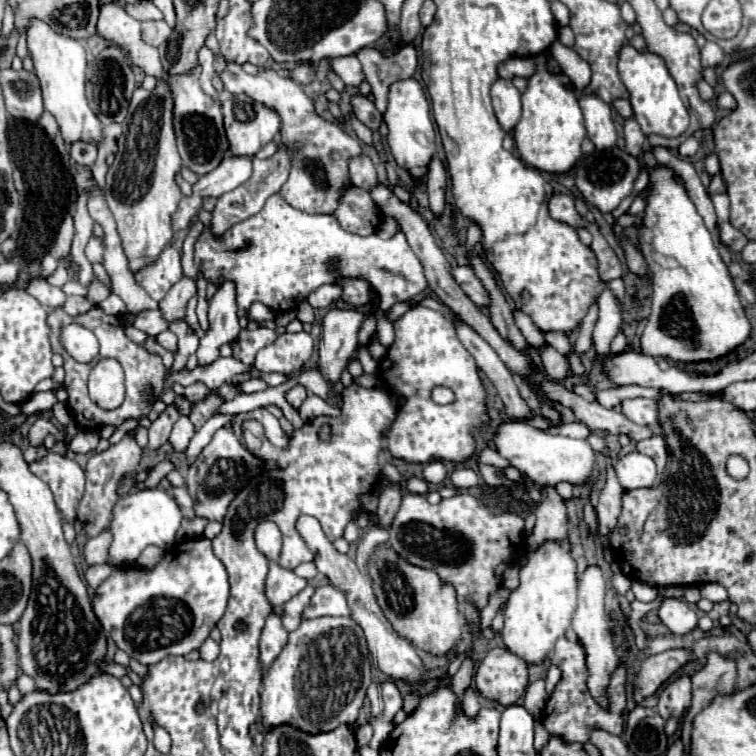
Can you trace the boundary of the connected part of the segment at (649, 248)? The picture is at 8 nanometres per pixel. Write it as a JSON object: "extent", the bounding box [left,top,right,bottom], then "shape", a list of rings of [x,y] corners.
{"extent":[638,157,750,363],"shape":[[[654,157],[646,159],[648,167],[654,167],[654,173],[650,177],[650,183],[654,183],[648,199],[648,207],[644,211],[644,223],[638,231],[640,249],[646,257],[650,277],[652,277],[652,313],[646,321],[640,345],[644,355],[664,357],[674,363],[700,363],[700,361],[716,361],[728,353],[732,353],[736,347],[740,347],[750,331],[750,319],[744,311],[744,305],[740,301],[740,295],[734,287],[732,275],[718,255],[718,249],[714,245],[714,239],[710,231],[706,229],[702,217],[698,215],[694,203],[690,201],[684,183],[674,179],[674,171],[660,165]]]}

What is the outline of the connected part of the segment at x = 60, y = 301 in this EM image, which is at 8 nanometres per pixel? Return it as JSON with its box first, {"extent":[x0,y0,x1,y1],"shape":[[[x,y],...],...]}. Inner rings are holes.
{"extent":[28,279,66,309],"shape":[[[32,279],[28,285],[28,293],[48,309],[58,309],[66,303],[66,293],[58,287],[52,287],[44,279]]]}

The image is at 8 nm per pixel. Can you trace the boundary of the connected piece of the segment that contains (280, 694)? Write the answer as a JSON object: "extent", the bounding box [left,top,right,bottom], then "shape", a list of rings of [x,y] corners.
{"extent":[260,617,370,733],"shape":[[[352,617],[306,619],[290,633],[288,645],[264,675],[260,693],[264,731],[282,723],[306,733],[326,733],[338,725],[350,725],[358,717],[370,681],[366,637]]]}

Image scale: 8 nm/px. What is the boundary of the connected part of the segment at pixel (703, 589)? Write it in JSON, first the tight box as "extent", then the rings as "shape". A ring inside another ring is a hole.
{"extent":[700,583,728,603],"shape":[[[704,583],[700,585],[700,595],[712,603],[720,603],[720,601],[726,601],[728,599],[728,593],[722,585],[718,583]]]}

